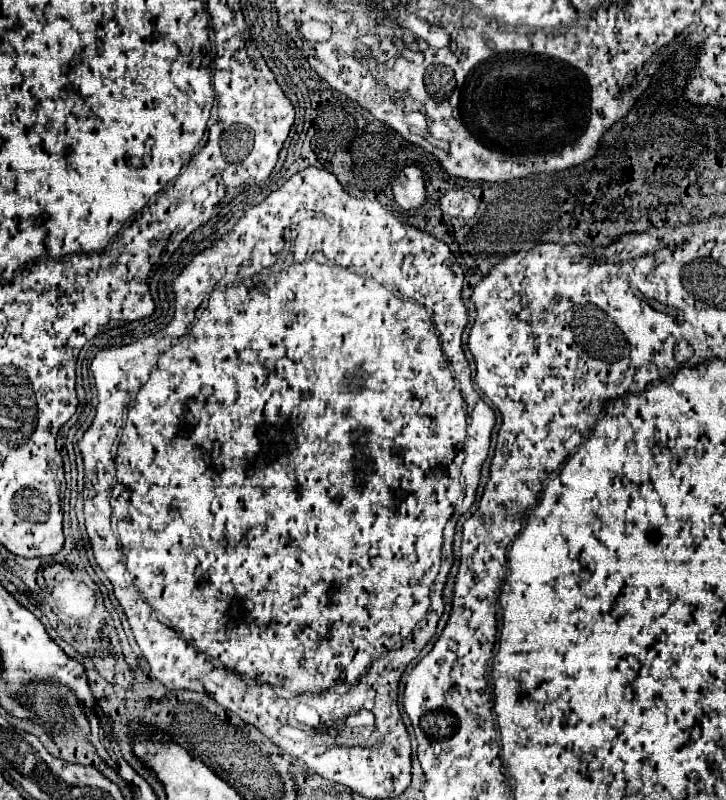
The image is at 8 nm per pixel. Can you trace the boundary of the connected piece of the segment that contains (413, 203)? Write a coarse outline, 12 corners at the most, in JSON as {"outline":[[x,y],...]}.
{"outline":[[405,166],[393,182],[401,210],[425,202],[419,166]]}

